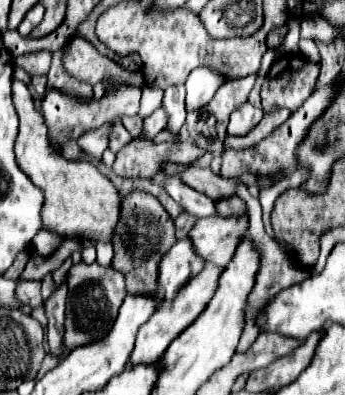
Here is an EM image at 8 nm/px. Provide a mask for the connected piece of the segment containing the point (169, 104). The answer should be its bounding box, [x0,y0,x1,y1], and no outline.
[163,87,185,131]

